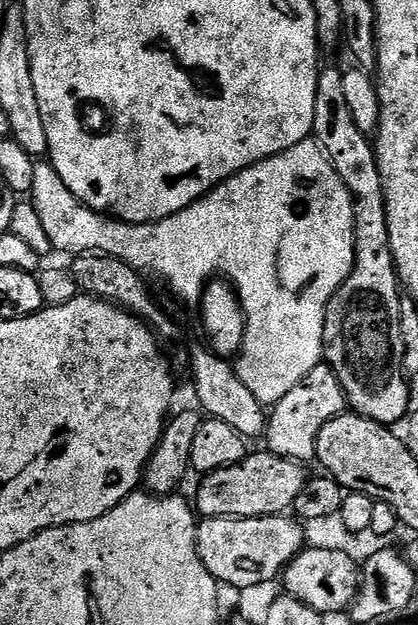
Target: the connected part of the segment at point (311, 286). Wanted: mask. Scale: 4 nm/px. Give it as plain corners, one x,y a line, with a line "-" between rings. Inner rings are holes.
316,140
300,141
295,147
287,147
279,155
271,155
243,171
239,171
231,179
227,179
222,185
217,185
205,197
200,197
195,203
191,203
183,211
175,215
167,215
162,221
148,221
142,225
133,225
130,221
119,221
110,217
108,213
96,213
93,209
82,203
63,183
59,177
59,171
51,163
35,164
35,183
31,194
31,203
35,211
39,211
39,220
43,222
43,228
47,230
47,239
51,239
54,250
59,254
80,255
82,253
99,253
102,257
114,257
123,263
127,263
132,269
136,269
142,275
149,275
153,272
175,296
187,304
196,306
201,299
201,293
210,281
221,278
229,282
237,291
237,298
241,300
241,306
245,312
245,338
241,352
235,358
235,368
239,379
247,383
247,391
259,399
259,403
266,407
272,407
291,391
316,365
322,364
323,350
323,327
325,326
325,312
329,306
329,300
335,295
335,291
345,282
347,275
353,269
353,200
343,183
343,179
337,177
333,164
324,149
317,144

